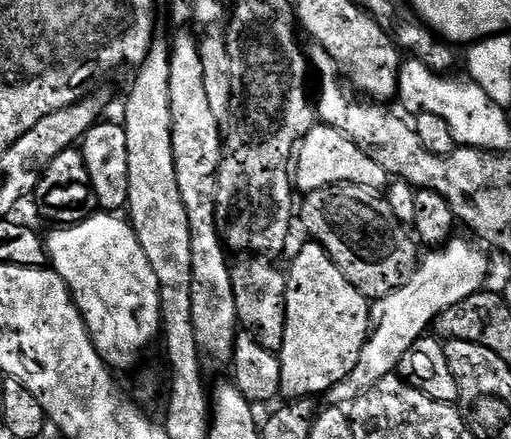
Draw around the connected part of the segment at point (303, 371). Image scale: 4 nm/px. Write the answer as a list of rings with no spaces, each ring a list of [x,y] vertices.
[[[307,241],[307,246],[298,250],[290,270],[286,274],[286,323],[284,324],[284,344],[277,351],[280,360],[281,397],[286,400],[299,398],[313,399],[314,394],[326,395],[332,387],[340,384],[350,375],[352,368],[360,360],[360,352],[372,329],[372,302],[364,297],[346,279],[344,272],[328,256],[319,242]]]

